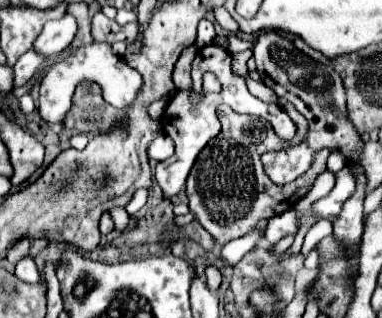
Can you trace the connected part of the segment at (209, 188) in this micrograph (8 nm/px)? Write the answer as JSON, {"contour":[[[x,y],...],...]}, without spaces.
{"contour":[[[221,105],[217,107],[217,117],[223,125],[219,137],[215,137],[207,147],[199,153],[185,185],[189,211],[193,217],[201,223],[205,231],[213,235],[213,239],[223,245],[235,237],[241,237],[249,233],[259,219],[271,219],[281,213],[295,207],[295,203],[311,189],[311,183],[317,179],[319,173],[327,169],[327,157],[329,149],[321,149],[315,153],[311,167],[295,181],[277,185],[273,183],[261,163],[261,155],[265,151],[279,151],[287,147],[283,139],[279,139],[273,131],[273,127],[267,121],[261,121],[251,115],[239,115],[231,111],[231,107]]]}

